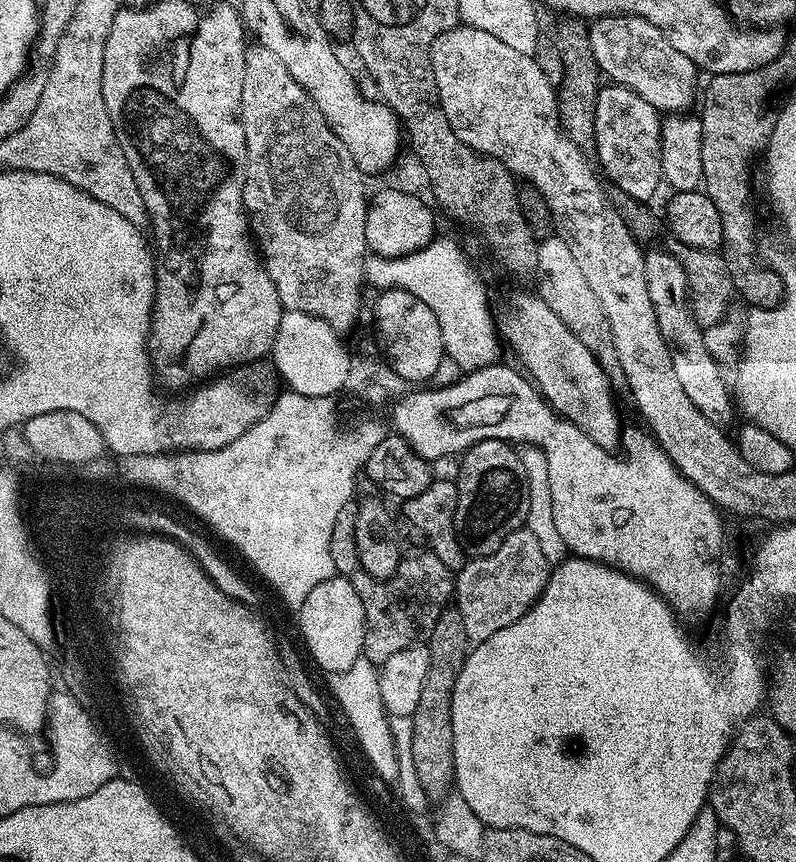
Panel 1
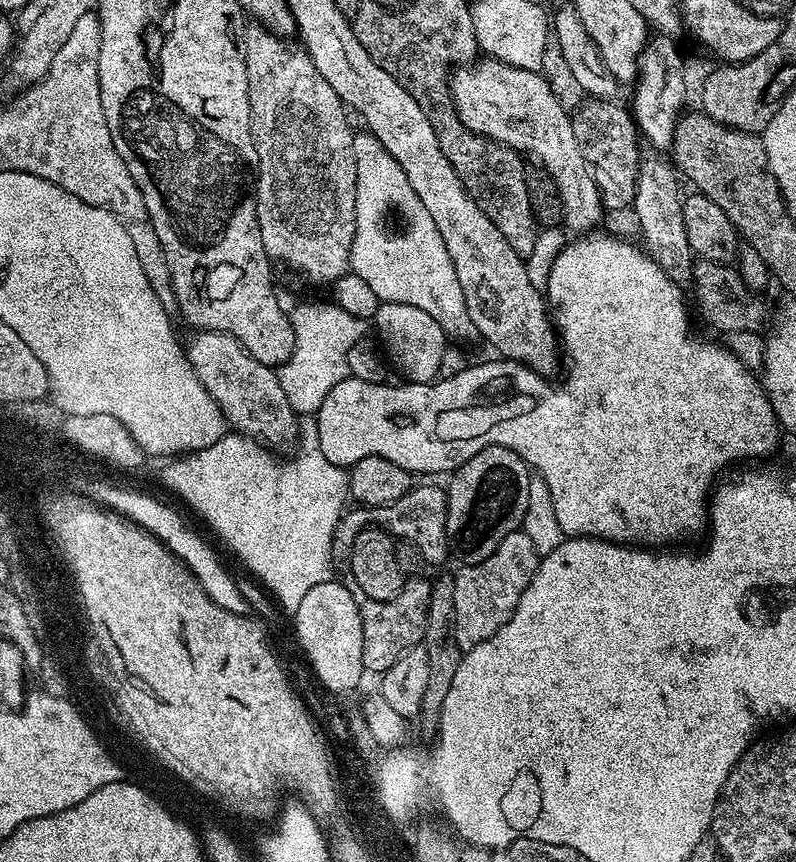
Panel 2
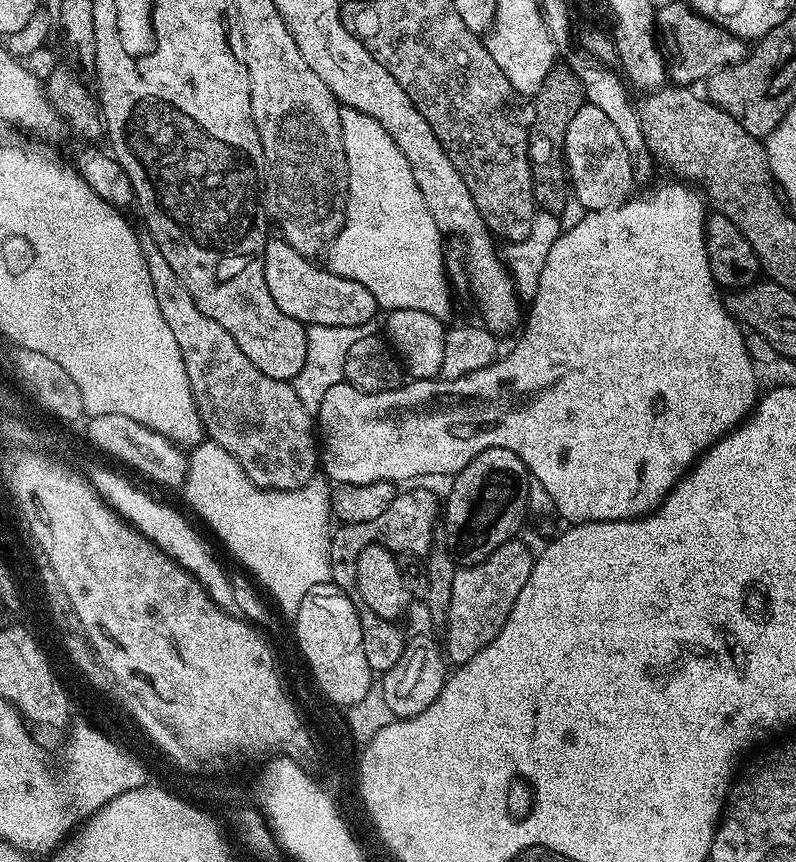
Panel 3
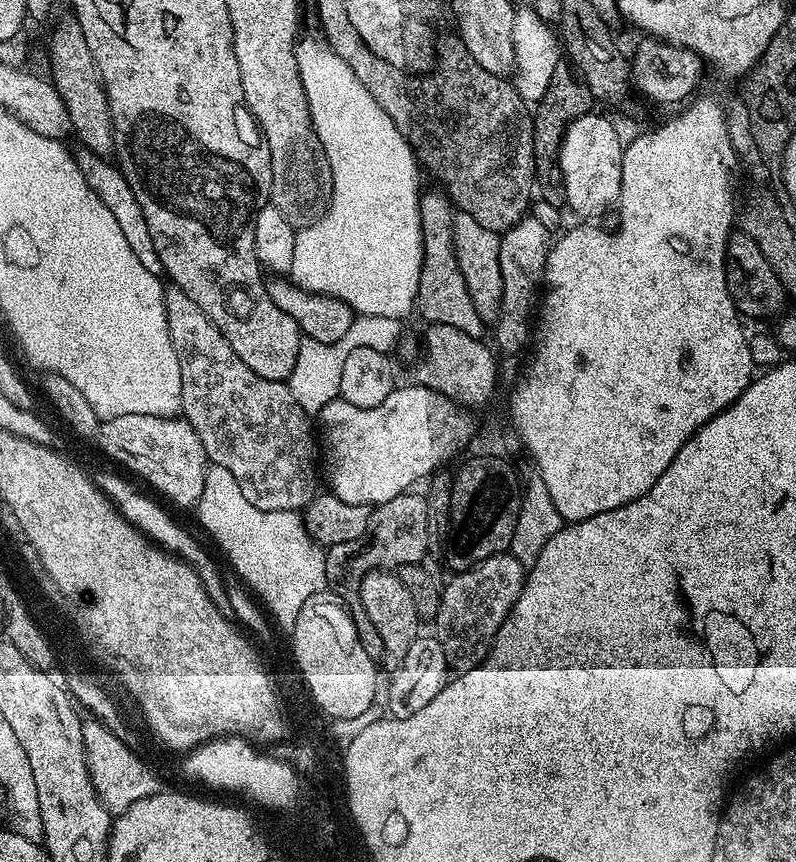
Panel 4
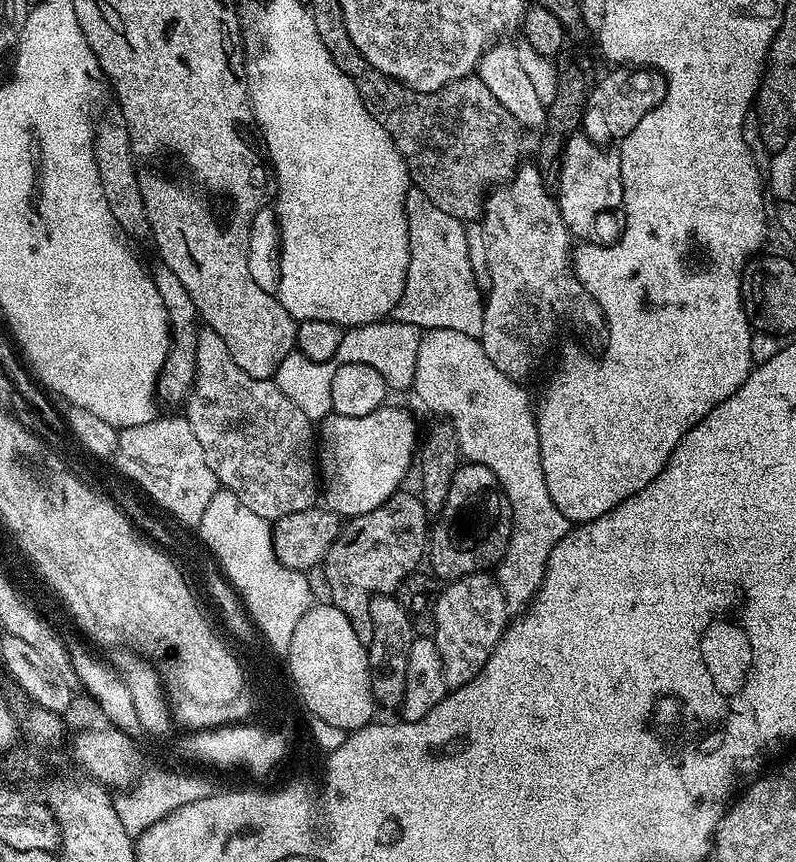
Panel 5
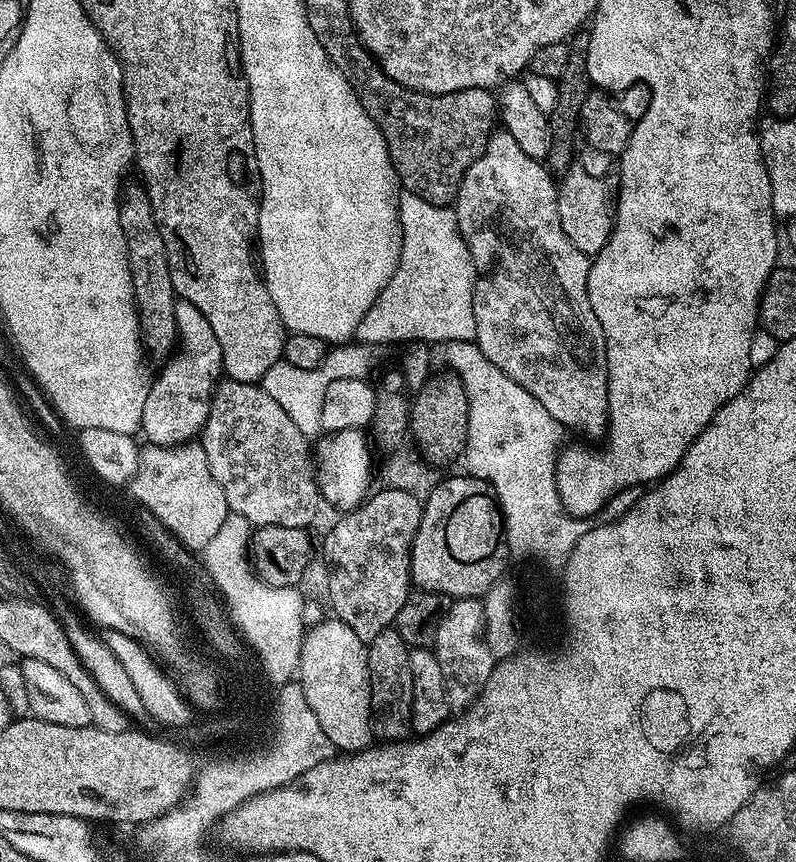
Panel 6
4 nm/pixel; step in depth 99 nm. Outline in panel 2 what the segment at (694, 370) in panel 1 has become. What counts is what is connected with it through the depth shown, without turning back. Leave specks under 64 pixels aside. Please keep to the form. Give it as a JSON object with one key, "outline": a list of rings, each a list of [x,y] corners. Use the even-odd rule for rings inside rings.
{"outline":[[[648,150],[640,157],[640,172],[636,175],[636,193],[632,199],[631,211],[636,211],[636,220],[640,223],[640,232],[644,235],[642,239],[643,247],[654,262],[658,262],[661,270],[676,281],[677,284],[684,286],[692,280],[692,265],[694,263],[694,253],[690,242],[686,238],[686,227],[683,221],[683,199],[680,194],[680,184],[678,172],[667,159],[663,160],[661,153],[656,150]]]}

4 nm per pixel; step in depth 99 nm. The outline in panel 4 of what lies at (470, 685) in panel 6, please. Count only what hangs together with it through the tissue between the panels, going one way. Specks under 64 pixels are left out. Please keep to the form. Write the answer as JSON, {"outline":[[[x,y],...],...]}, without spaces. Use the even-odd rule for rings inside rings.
{"outline":[[[511,551],[497,552],[495,556],[455,573],[449,584],[445,583],[440,597],[440,613],[434,621],[435,631],[442,646],[449,653],[468,652],[479,644],[487,645],[497,630],[506,622],[518,594],[522,594],[525,565]]]}

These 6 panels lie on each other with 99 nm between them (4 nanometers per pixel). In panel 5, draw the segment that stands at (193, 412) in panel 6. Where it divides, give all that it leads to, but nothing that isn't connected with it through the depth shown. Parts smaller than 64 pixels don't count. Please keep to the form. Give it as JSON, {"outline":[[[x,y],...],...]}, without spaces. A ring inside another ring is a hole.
{"outline":[[[156,262],[156,265],[151,265],[150,275],[158,295],[162,298],[162,306],[166,306],[170,325],[170,347],[166,362],[160,371],[160,378],[156,383],[156,398],[161,405],[183,405],[187,401],[189,392],[192,391],[196,373],[196,333],[198,331],[196,307],[190,294],[186,294],[186,286],[182,286],[182,282],[175,276],[174,270],[170,270],[170,266],[166,266],[163,262]]]}

